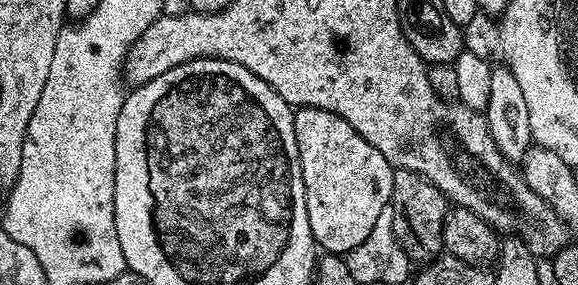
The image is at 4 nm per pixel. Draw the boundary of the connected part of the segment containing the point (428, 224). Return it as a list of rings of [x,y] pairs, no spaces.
[[[396,170],[392,175],[392,227],[394,236],[413,263],[427,264],[441,257],[444,250],[442,228],[450,209],[448,198],[437,186],[424,181],[419,174]]]

